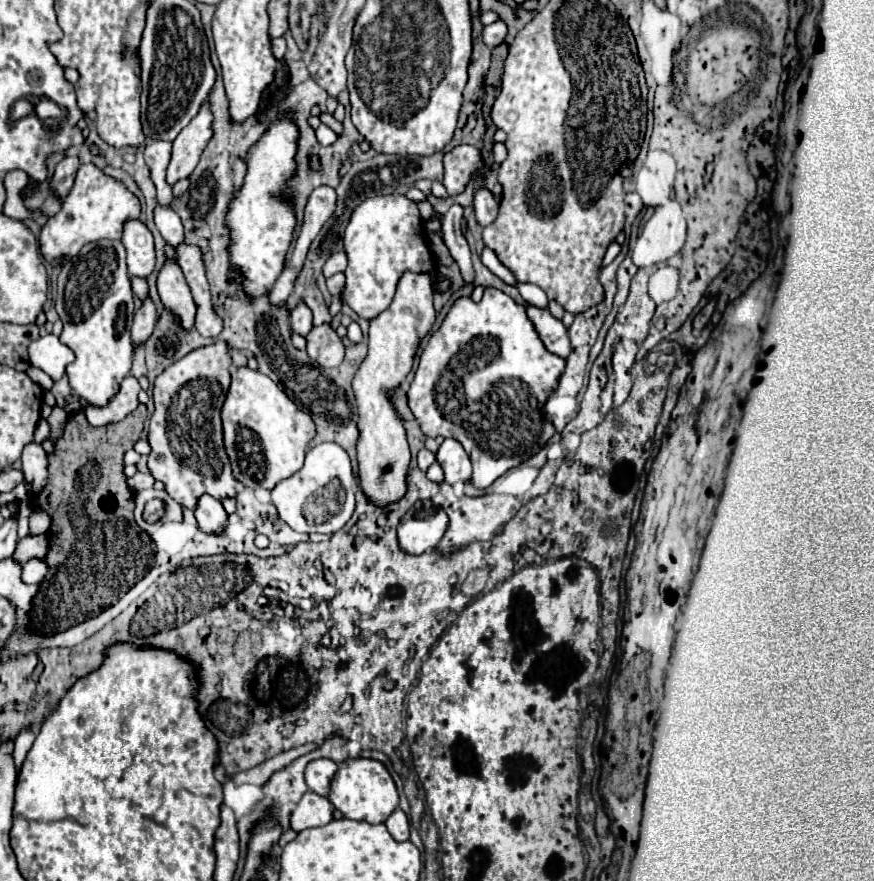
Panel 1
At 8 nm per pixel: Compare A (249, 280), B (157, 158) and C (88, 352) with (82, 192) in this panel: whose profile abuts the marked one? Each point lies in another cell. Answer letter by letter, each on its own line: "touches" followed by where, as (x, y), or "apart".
A: apart
B: apart
C: touches (89, 243)

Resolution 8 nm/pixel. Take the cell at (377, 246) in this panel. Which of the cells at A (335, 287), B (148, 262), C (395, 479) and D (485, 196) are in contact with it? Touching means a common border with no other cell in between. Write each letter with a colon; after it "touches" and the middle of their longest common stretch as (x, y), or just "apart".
A: touches (344, 283)
B: apart
C: touches (396, 288)
D: apart

